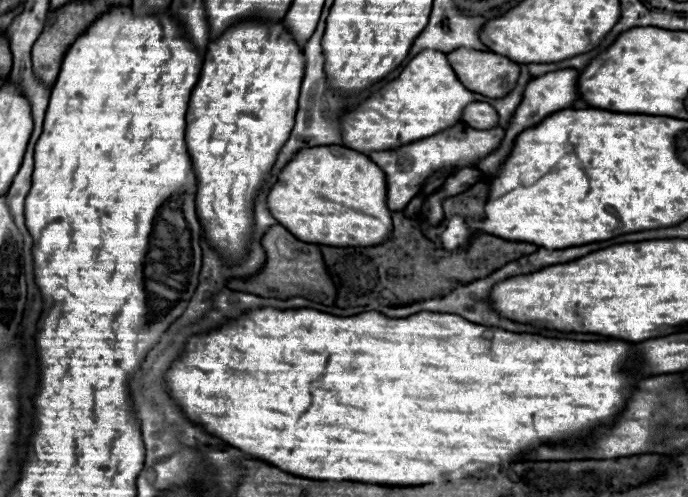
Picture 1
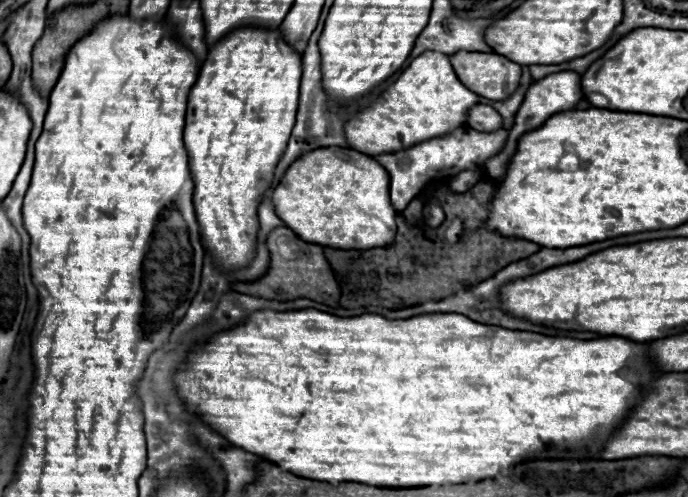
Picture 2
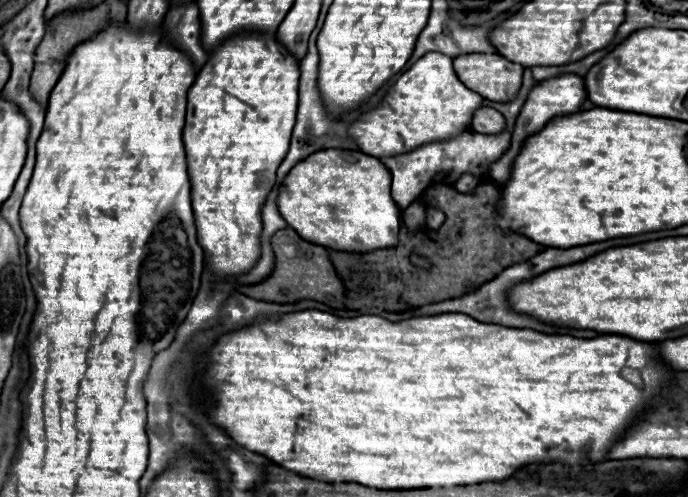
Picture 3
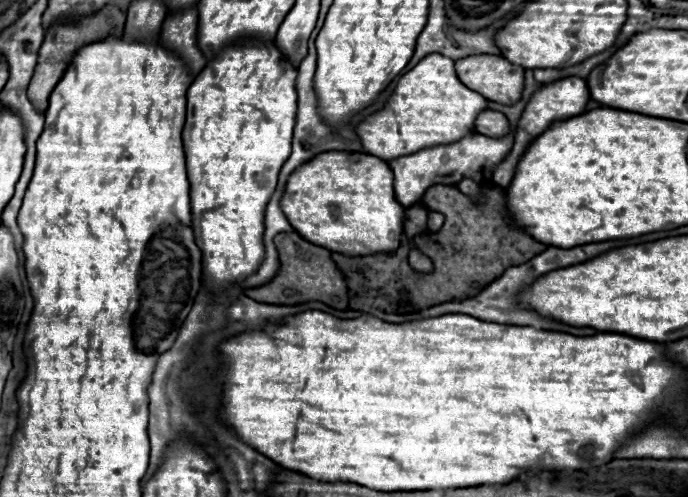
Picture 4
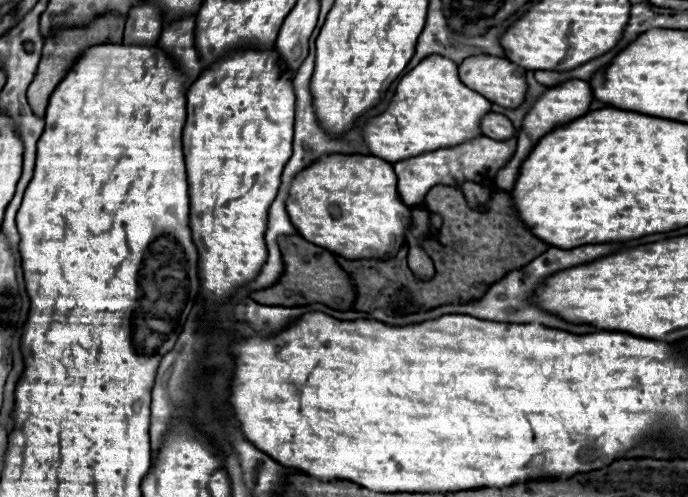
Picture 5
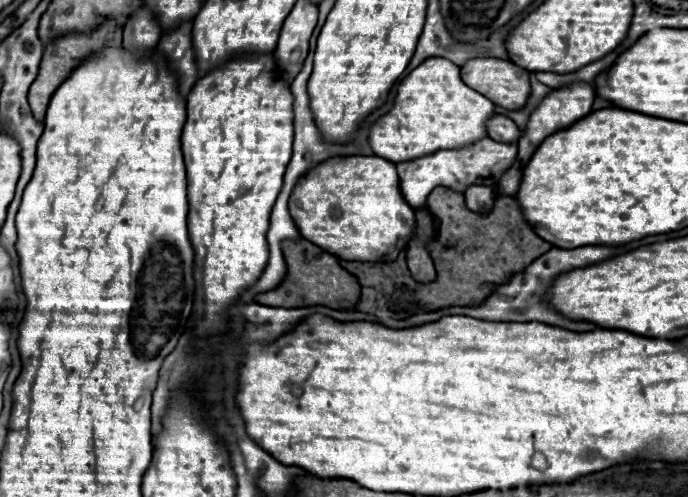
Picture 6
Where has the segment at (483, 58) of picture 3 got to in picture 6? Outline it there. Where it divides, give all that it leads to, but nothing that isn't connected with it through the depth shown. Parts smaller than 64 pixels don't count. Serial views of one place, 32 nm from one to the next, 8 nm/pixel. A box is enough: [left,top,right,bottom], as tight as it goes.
[462,58,530,110]

